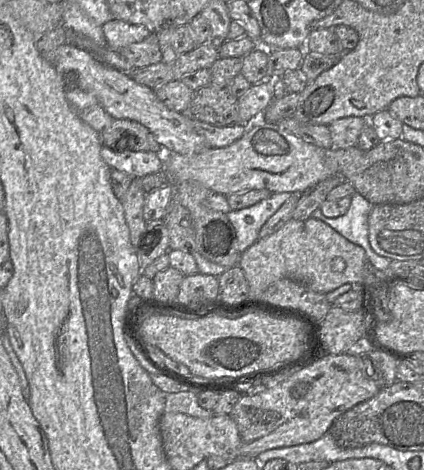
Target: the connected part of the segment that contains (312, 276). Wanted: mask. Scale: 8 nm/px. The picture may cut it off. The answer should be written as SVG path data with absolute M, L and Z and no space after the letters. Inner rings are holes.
M313 217L303 221L290 219L270 236L258 239L241 254L238 266L244 271L249 286L249 296L257 298L260 298L271 284L284 278L299 282L314 292L327 294L347 283L358 286L370 283L382 274L369 267L362 247L350 242L328 224Z

